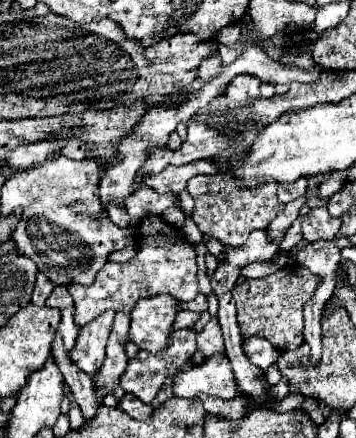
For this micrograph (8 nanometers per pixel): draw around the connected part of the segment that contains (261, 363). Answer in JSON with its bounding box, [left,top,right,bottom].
[242,337,278,371]

